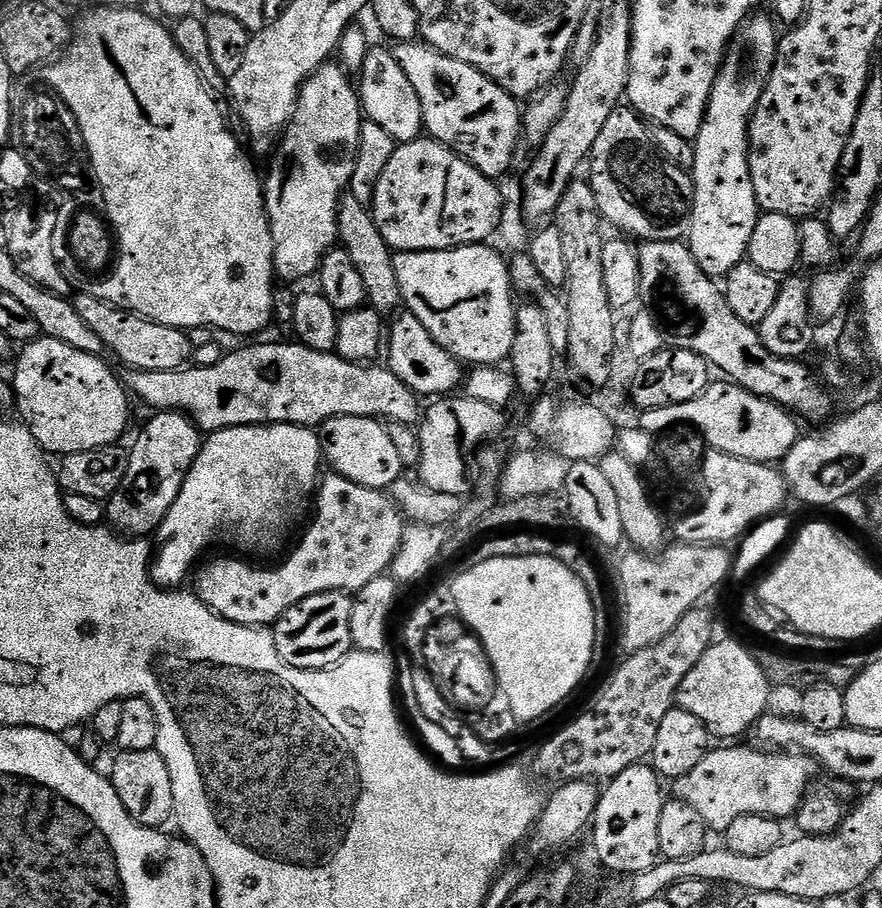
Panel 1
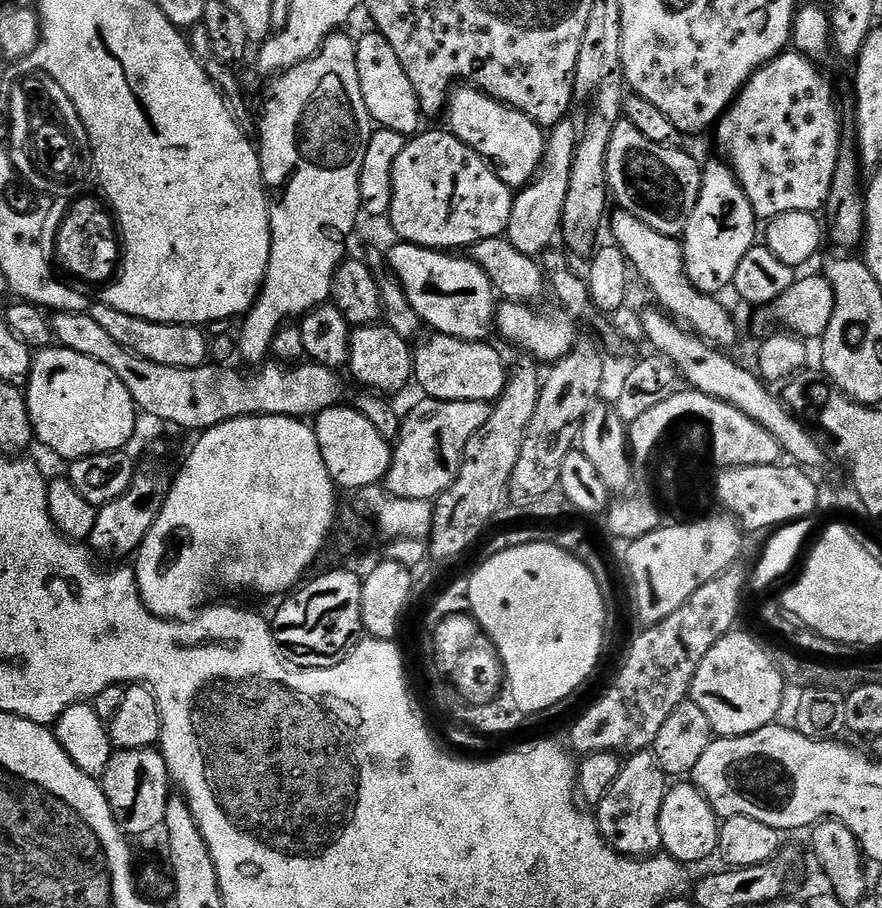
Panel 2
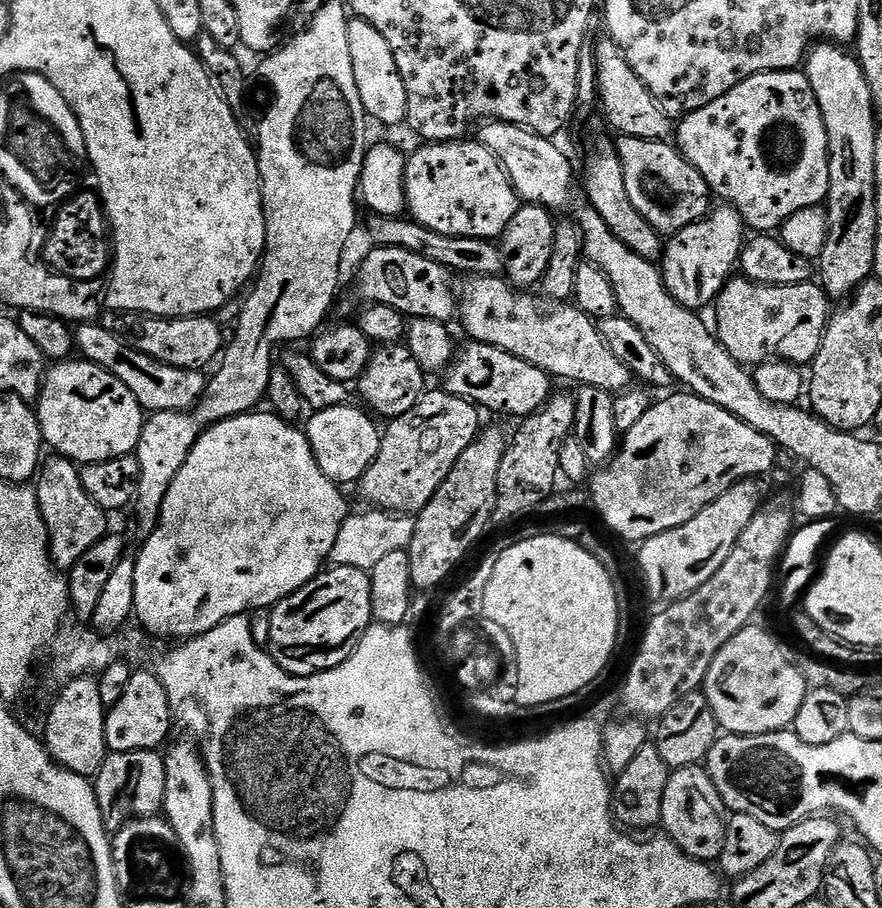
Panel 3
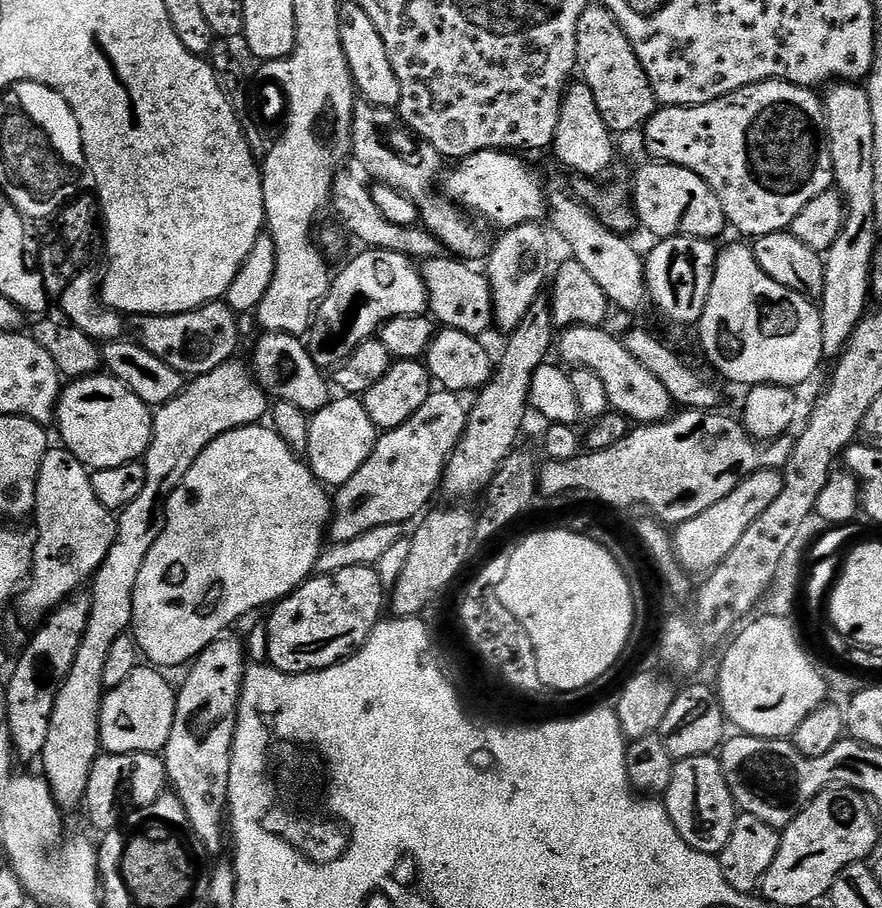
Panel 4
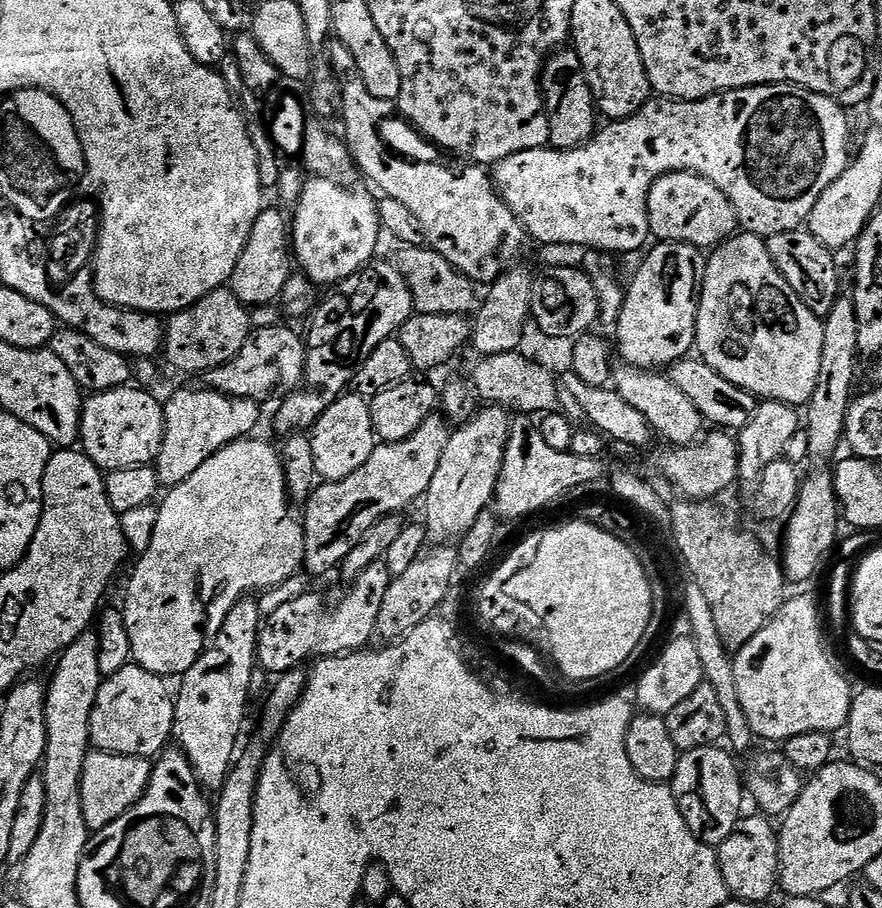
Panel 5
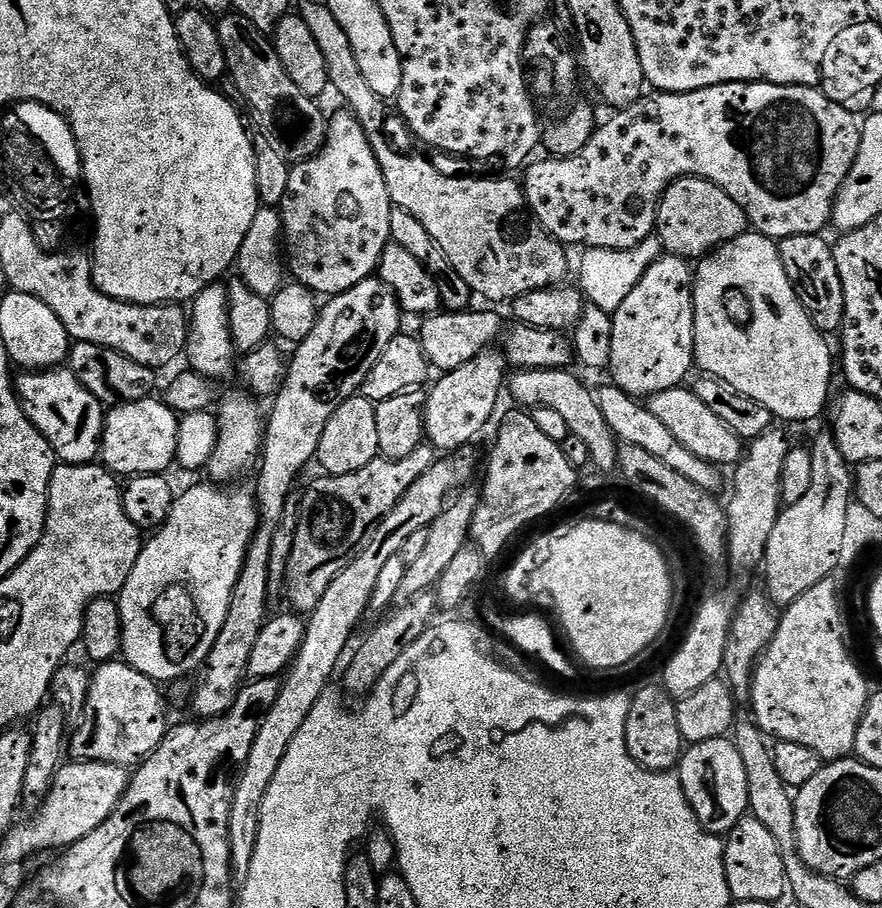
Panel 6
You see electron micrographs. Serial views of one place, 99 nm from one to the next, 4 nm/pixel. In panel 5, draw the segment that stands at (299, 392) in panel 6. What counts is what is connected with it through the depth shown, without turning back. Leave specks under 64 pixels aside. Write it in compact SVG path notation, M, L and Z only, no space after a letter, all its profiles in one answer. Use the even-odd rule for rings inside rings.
M373 262L361 272L355 272L350 279L335 285L329 292L332 293L325 300L323 297L319 301L318 307L307 321L309 324L308 334L306 333L303 388L285 396L279 405L281 408L276 412L276 428L281 434L307 433L312 429L318 418L322 418L324 411L349 391L362 362L366 362L366 358L370 358L370 354L374 354L374 350L378 350L382 342L393 339L399 333L400 327L414 314L410 290L392 262ZM245 598L238 601L232 609L230 614L226 614L226 622L222 622L222 626L218 630L218 634L214 634L214 638L208 643L207 648L204 649L203 654L198 658L198 662L194 662L194 666L190 666L190 670L186 670L183 676L179 677L178 684L180 684L180 692L175 693L174 699L176 702L176 709L174 710L174 722L172 723L172 740L177 744L179 751L184 753L187 760L192 763L192 769L196 775L197 780L200 781L201 785L208 790L219 790L220 787L226 782L228 777L228 771L231 770L234 763L234 757L237 755L238 746L236 743L240 740L240 731L244 728L244 715L248 712L248 695L252 692L252 675L258 672L258 661L256 659L256 647L258 646L258 638L260 637L260 625L262 623L262 611L255 604L255 599Z

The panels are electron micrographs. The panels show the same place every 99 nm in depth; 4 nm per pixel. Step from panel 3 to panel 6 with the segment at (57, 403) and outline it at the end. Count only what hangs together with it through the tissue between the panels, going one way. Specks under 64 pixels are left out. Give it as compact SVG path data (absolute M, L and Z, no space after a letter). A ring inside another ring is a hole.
M149 398L130 402L129 404L118 404L107 409L104 417L104 433L100 443L99 459L103 467L120 478L131 478L133 476L155 476L167 473L171 464L177 463L176 451L180 441L180 416L168 408L163 399Z

